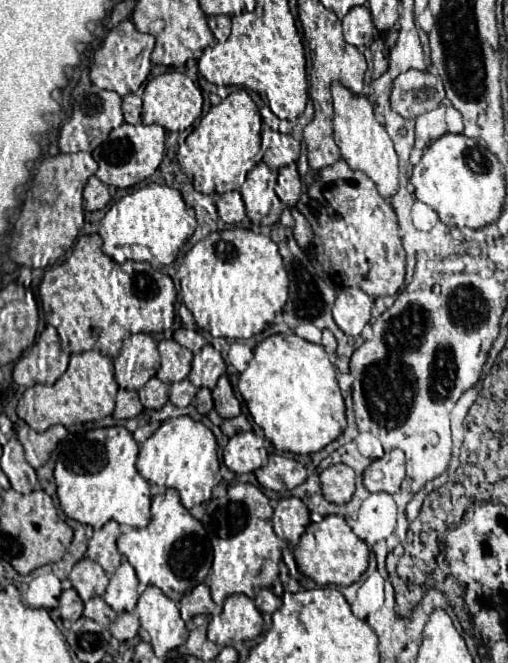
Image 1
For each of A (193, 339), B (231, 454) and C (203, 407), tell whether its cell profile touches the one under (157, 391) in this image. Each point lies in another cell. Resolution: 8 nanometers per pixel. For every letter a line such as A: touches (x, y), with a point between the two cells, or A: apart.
A: apart
B: apart
C: apart

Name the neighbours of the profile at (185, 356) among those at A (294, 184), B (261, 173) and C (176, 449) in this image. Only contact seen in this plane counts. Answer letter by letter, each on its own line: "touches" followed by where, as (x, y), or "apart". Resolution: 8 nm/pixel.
A: apart
B: apart
C: apart

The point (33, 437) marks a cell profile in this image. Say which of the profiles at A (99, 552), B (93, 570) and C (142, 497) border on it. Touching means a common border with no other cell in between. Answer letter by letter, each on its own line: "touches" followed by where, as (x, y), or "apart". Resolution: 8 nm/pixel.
A: apart
B: apart
C: touches (65, 438)

